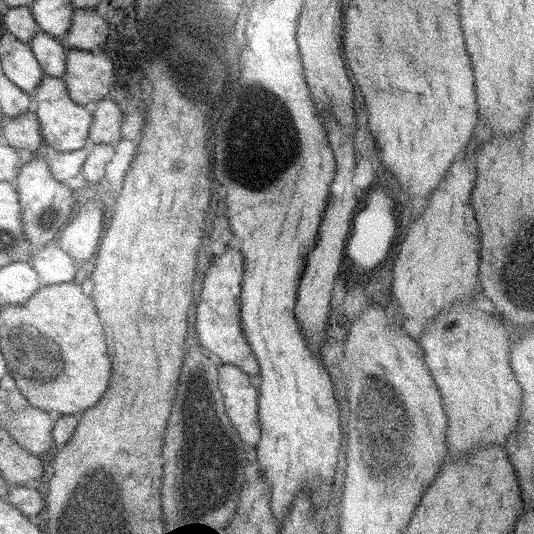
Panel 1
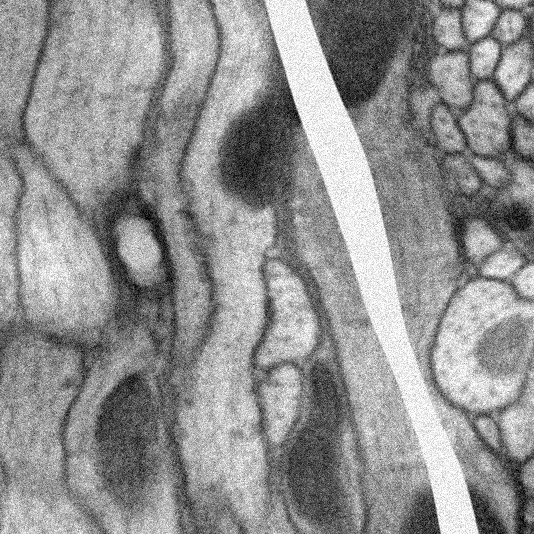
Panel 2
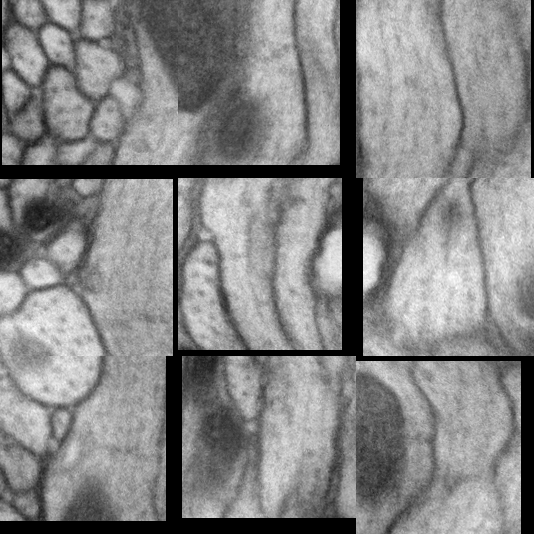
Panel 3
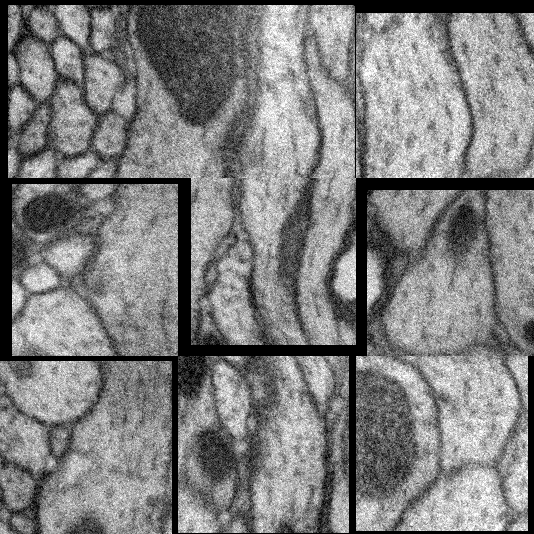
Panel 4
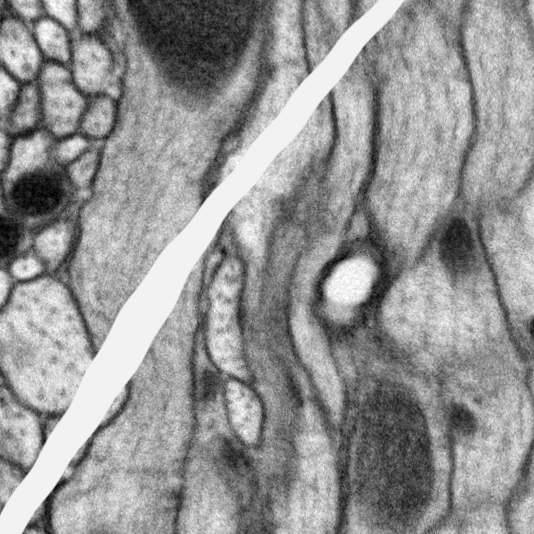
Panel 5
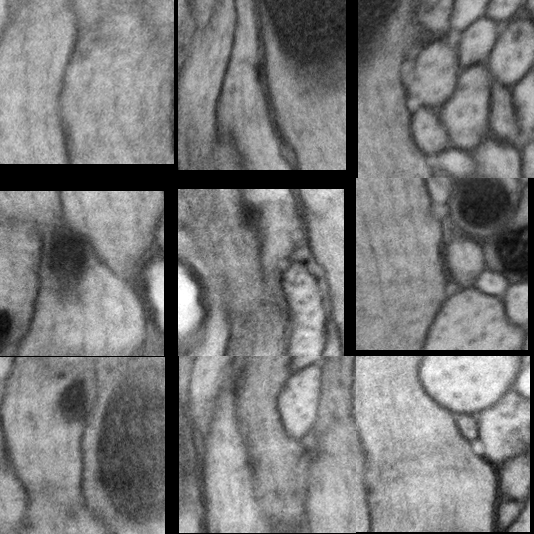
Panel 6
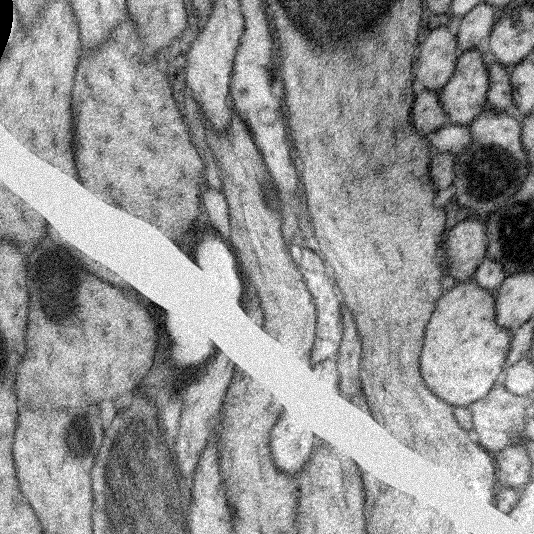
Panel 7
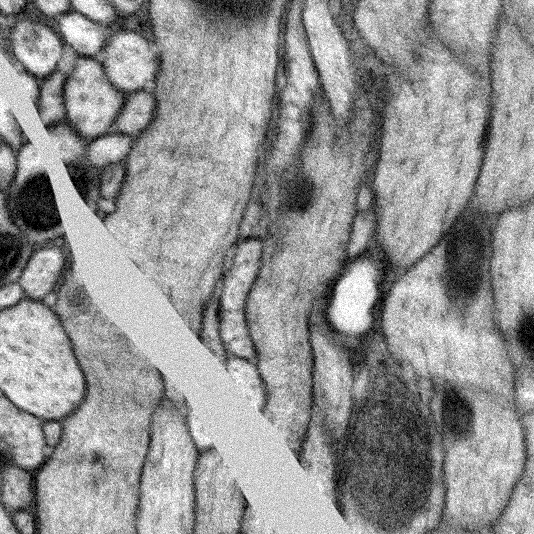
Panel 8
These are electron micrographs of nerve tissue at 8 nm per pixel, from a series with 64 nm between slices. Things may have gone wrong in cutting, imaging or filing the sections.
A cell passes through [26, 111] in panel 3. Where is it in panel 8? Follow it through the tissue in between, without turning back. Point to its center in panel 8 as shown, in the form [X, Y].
[52, 110]

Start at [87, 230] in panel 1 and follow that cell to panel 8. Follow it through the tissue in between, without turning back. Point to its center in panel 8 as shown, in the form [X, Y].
[40, 277]

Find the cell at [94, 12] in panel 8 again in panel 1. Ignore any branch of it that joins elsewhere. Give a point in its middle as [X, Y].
[55, 13]

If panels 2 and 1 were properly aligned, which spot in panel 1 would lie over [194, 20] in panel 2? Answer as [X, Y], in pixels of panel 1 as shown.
[320, 5]

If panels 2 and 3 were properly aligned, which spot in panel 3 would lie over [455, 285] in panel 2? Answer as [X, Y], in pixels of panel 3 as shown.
[85, 294]

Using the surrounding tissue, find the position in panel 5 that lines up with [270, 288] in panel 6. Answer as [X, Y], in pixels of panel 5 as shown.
[255, 283]

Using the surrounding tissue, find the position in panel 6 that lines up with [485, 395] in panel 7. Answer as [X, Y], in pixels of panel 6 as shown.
[494, 401]

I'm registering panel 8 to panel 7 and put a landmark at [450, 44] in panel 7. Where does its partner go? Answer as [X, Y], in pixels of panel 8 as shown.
[110, 48]

